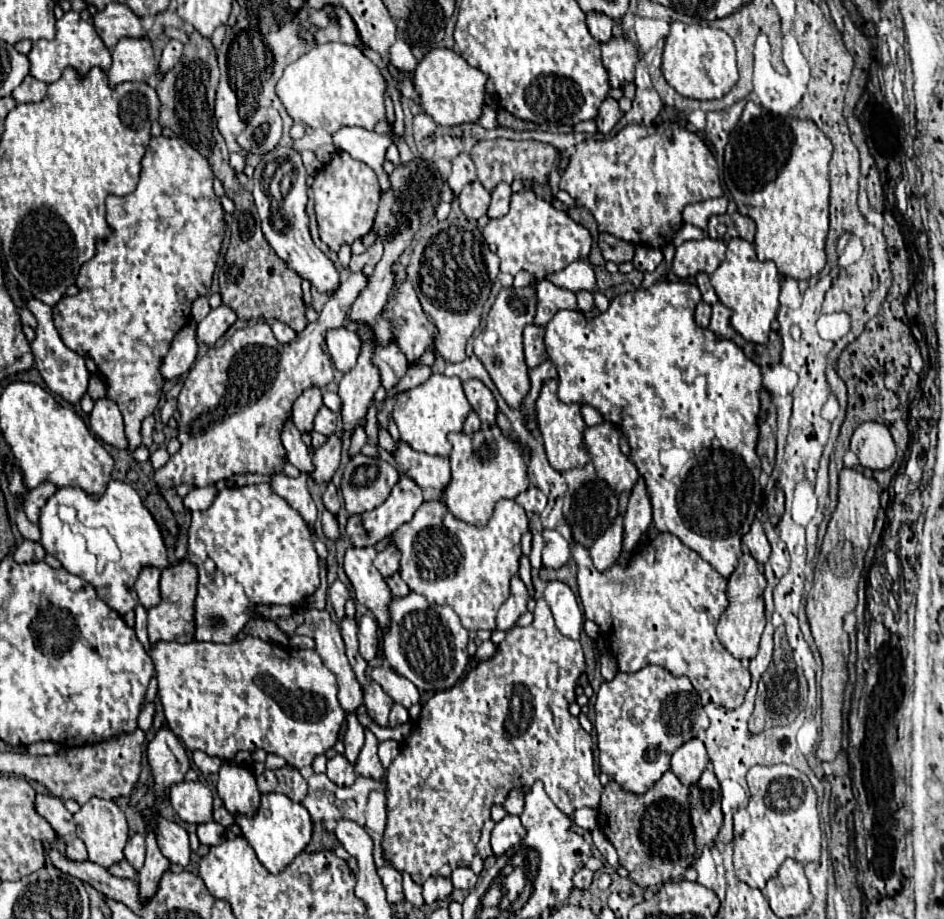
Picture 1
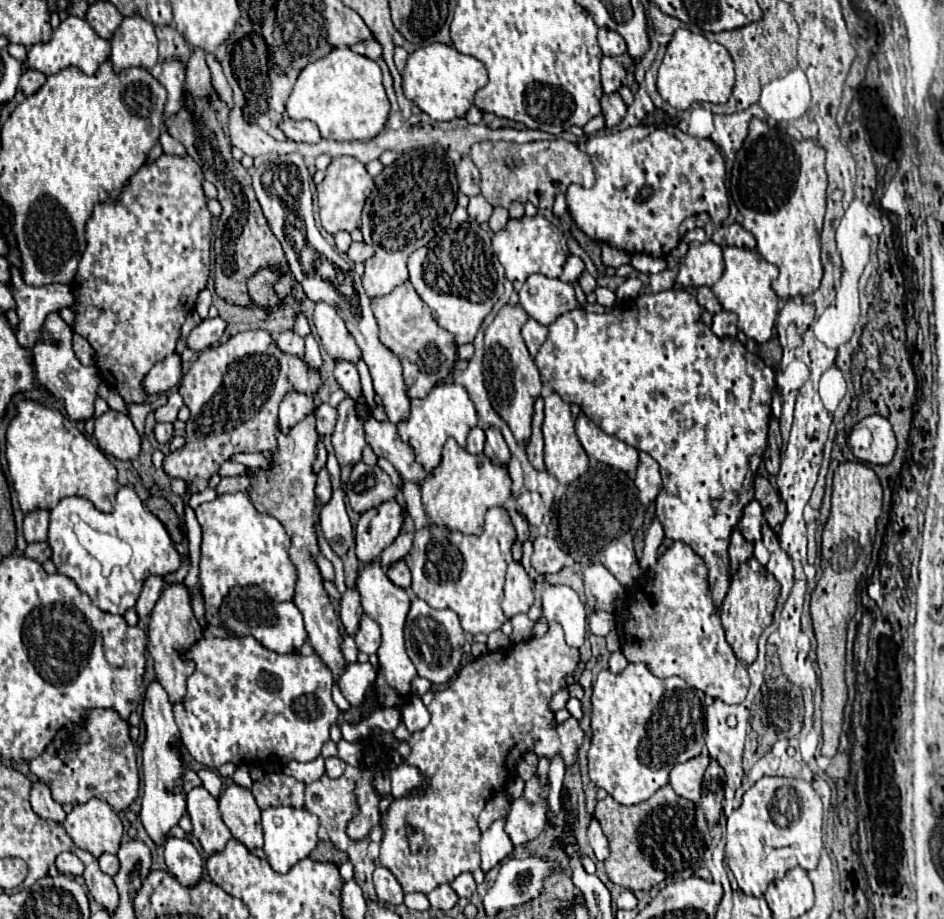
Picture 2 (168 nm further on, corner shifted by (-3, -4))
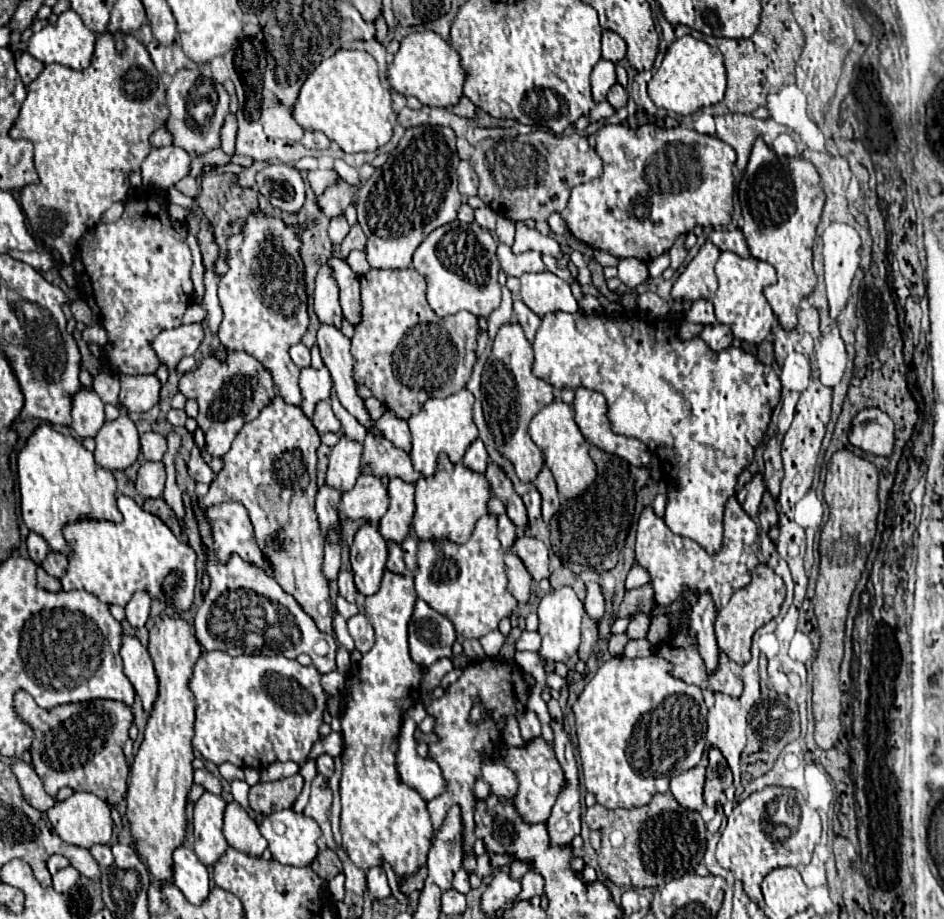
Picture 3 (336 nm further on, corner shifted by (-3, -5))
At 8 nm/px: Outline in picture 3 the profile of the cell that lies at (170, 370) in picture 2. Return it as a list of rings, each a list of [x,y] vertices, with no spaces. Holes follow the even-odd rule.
[[[122,375],[120,383],[122,383],[120,403],[128,411],[138,411],[138,413],[148,411],[160,399],[162,383],[156,375],[134,375],[134,377]]]

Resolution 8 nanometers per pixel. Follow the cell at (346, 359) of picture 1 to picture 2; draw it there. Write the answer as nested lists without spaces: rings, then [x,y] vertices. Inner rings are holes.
[[[316,302],[314,308],[314,326],[318,330],[318,336],[322,338],[322,344],[326,352],[332,358],[342,358],[350,362],[358,362],[362,358],[362,352],[358,350],[358,344],[354,342],[352,334],[344,326],[342,318],[334,310],[334,306],[326,302]]]

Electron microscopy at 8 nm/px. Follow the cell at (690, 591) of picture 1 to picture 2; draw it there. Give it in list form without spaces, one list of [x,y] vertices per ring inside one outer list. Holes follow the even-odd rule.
[[[674,542],[650,568],[650,580],[636,588],[624,622],[624,654],[630,662],[644,662],[658,678],[680,676],[690,686],[726,704],[746,698],[750,678],[734,656],[720,626],[720,614],[708,588],[702,558],[684,542]]]

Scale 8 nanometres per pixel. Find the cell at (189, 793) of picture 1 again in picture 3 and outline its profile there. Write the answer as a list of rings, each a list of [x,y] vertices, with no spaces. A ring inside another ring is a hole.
[[[208,791],[194,805],[194,851],[204,865],[214,865],[228,849],[222,833],[224,805],[220,795]]]

